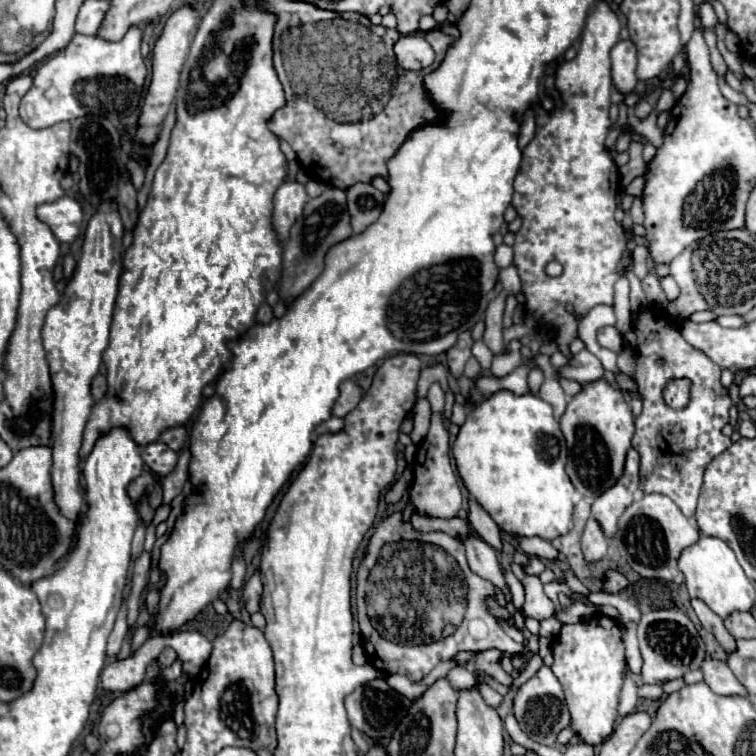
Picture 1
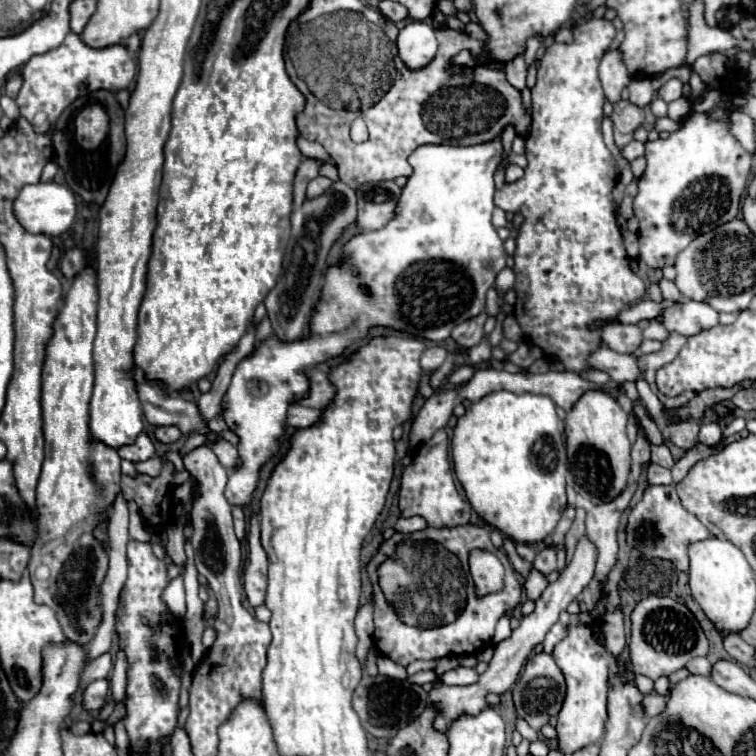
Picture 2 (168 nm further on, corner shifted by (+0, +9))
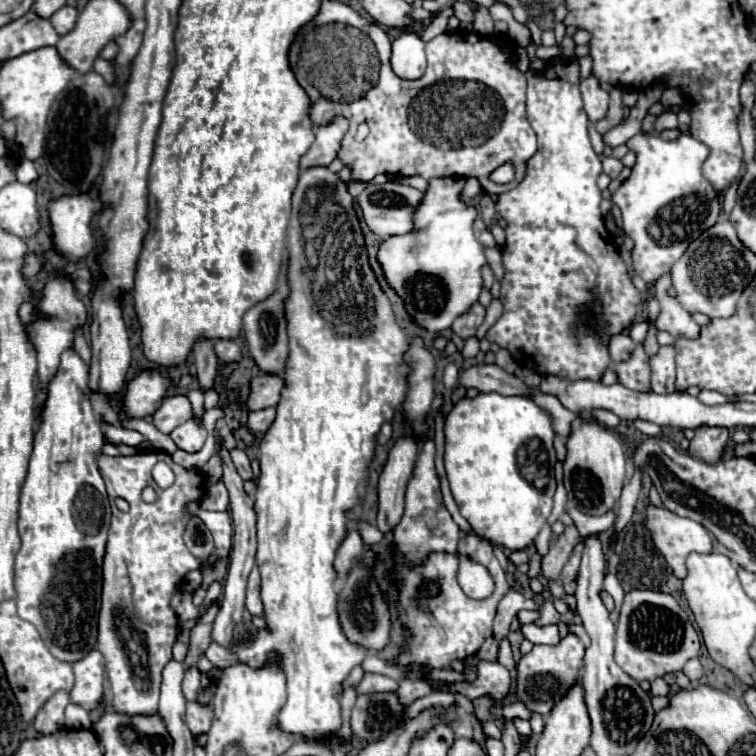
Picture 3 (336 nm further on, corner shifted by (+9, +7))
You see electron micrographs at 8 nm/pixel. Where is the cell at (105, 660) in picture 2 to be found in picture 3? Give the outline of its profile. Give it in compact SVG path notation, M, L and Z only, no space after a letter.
M58 691L36 715L34 719L34 729L42 735L56 733L58 729L64 727L64 707L70 703L66 691Z

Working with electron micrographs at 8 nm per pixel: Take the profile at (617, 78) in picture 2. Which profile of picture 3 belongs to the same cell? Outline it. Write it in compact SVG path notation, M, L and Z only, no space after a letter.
M590 75L580 83L582 91L582 101L584 101L584 111L592 123L600 121L606 117L608 111L608 93L598 87L598 79Z

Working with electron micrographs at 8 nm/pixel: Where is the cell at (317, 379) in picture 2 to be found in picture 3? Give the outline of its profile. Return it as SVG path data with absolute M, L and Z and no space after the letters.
M260 373L250 381L250 395L246 401L248 411L258 411L266 407L274 407L280 401L282 377Z

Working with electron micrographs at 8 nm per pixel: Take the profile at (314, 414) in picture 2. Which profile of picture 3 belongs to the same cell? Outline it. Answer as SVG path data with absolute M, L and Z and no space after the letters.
M266 407L266 409L260 409L260 411L250 411L250 413L248 413L248 423L246 423L246 427L252 429L252 431L256 431L256 433L258 433L258 431L264 433L264 431L268 431L268 427L272 425L274 415L276 415L274 407Z

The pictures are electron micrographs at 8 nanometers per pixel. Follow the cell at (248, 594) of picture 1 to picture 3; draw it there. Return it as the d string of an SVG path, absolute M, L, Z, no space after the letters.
M254 567L247 580L246 609L252 615L262 617L264 615L264 607L262 607L262 599L260 598L261 576L260 572L258 572L258 567Z

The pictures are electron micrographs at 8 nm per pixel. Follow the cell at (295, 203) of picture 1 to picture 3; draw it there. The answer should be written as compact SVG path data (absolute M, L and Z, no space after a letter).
M334 117L330 123L316 129L316 139L308 153L300 159L300 167L308 169L314 165L330 165L338 157L340 141L348 131L346 117Z

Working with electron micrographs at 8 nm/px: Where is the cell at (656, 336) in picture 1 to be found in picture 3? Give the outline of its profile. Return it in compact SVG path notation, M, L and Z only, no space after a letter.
M660 347L660 351L650 357L652 367L652 391L660 395L674 393L674 379L676 379L676 365L674 365L674 347Z

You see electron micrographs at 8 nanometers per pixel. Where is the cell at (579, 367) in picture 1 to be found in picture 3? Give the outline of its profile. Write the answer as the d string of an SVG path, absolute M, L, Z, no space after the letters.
M638 345L628 361L622 361L616 367L620 383L632 391L648 393L650 391L650 365L644 353L644 347Z

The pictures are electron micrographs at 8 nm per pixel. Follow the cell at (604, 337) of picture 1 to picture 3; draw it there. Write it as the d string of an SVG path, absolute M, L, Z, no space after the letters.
M618 333L610 339L610 345L608 345L608 351L610 351L610 357L612 361L616 363L622 363L626 359L630 359L630 353L634 351L636 343L626 335L626 333Z

